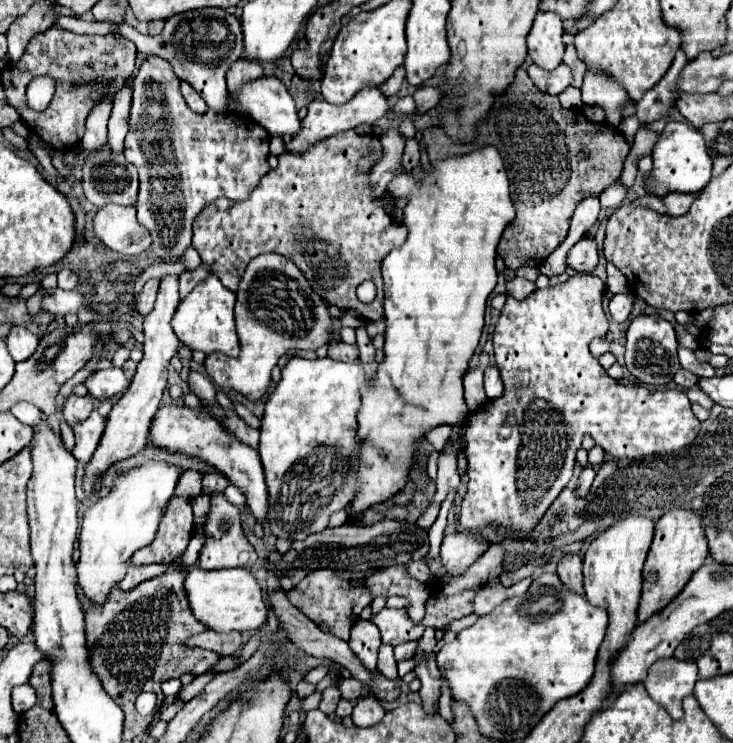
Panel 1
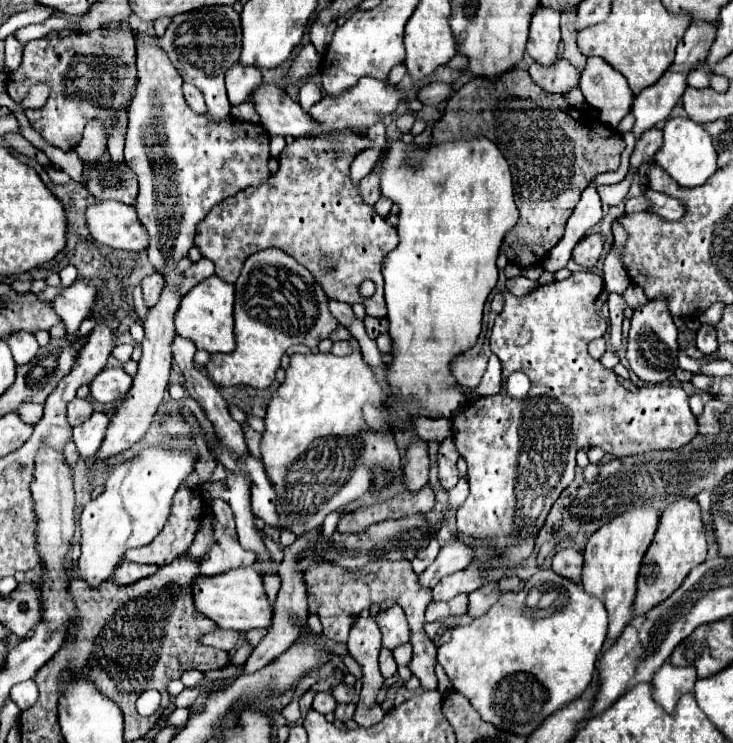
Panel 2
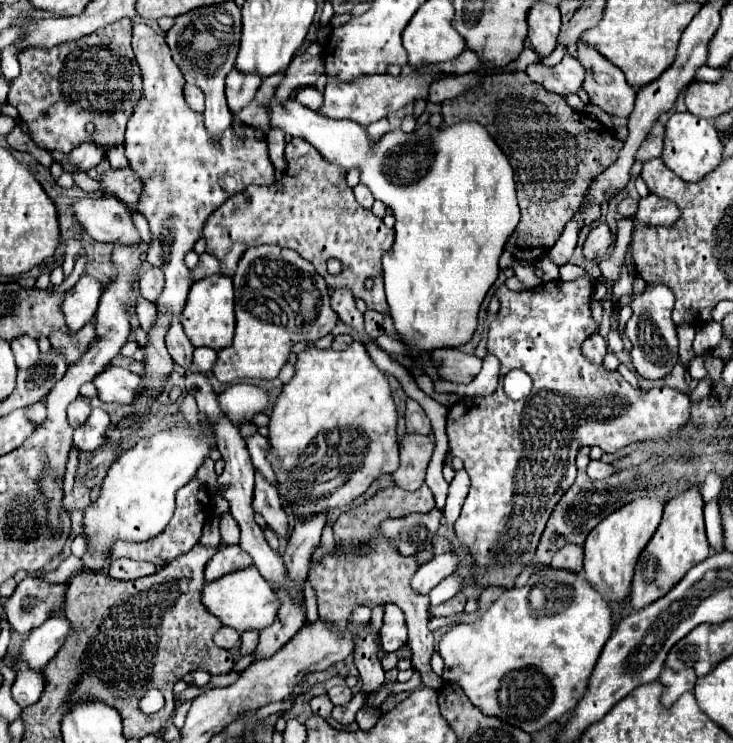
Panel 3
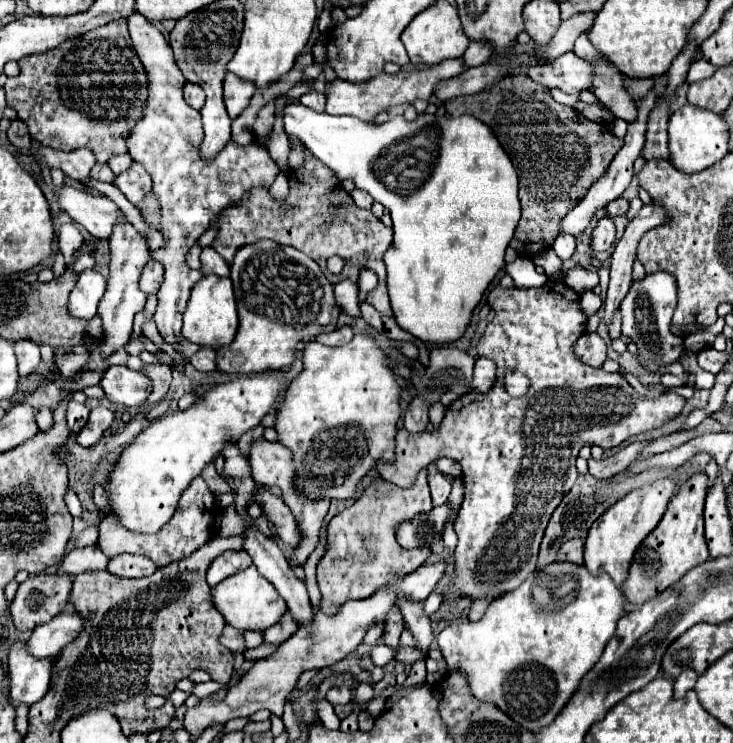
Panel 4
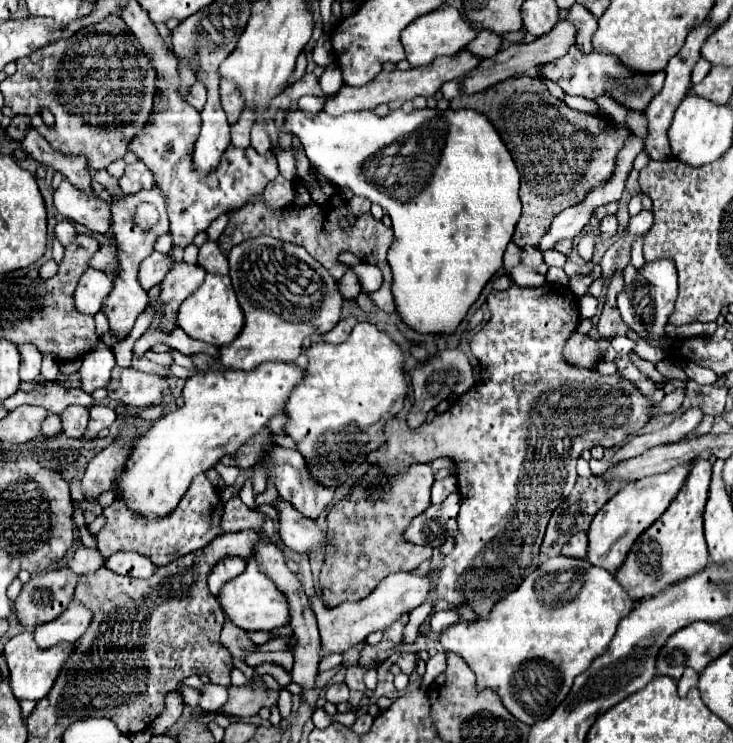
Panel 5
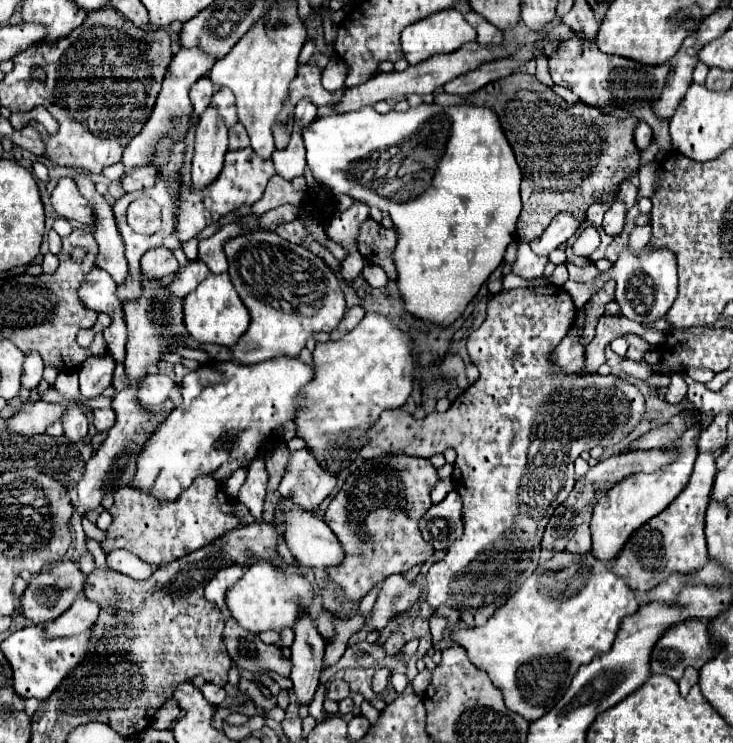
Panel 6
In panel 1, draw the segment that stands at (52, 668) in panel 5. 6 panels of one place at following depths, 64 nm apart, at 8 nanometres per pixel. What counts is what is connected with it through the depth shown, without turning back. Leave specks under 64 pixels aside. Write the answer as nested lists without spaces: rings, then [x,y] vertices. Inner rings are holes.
[[[30,684],[12,688],[12,708],[14,708],[16,714],[24,714],[34,704],[36,704],[36,692],[34,692],[34,688]]]

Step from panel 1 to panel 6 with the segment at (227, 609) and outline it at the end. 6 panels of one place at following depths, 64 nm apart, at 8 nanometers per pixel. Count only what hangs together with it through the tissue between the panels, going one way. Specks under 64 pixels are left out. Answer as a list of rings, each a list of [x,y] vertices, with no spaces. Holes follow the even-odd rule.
[[[270,562],[252,564],[246,574],[226,592],[226,606],[234,620],[250,630],[250,632],[264,632],[264,630],[282,630],[290,628],[302,610],[308,610],[312,602],[312,586],[308,580],[294,572],[284,572],[274,568]]]

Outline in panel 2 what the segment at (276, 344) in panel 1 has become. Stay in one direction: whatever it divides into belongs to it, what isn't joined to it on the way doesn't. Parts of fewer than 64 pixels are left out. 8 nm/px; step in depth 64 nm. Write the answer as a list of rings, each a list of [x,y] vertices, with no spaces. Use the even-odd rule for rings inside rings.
[[[278,248],[252,254],[236,282],[236,350],[232,354],[212,354],[206,364],[218,386],[250,386],[264,390],[274,382],[280,358],[294,344],[316,348],[320,340],[336,330],[338,320],[328,310],[328,298],[312,274],[292,256]]]

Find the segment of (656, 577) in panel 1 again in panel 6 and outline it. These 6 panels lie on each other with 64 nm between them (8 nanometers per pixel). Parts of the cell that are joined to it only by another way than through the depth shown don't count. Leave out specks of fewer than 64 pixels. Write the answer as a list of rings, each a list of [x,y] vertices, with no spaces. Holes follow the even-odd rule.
[[[700,452],[692,470],[692,476],[686,484],[686,488],[674,498],[674,502],[664,508],[658,516],[654,516],[648,524],[644,524],[640,530],[636,530],[632,534],[632,538],[628,540],[628,544],[624,546],[622,554],[610,564],[610,570],[624,578],[626,584],[636,590],[636,592],[648,592],[648,588],[656,588],[656,584],[660,584],[660,580],[666,580],[670,574],[692,574],[696,570],[700,570],[710,558],[708,558],[708,550],[706,550],[706,540],[704,540],[704,512],[706,506],[710,502],[710,492],[712,492],[712,484],[714,484],[714,476],[716,476],[716,462],[714,462],[714,454],[712,452]]]

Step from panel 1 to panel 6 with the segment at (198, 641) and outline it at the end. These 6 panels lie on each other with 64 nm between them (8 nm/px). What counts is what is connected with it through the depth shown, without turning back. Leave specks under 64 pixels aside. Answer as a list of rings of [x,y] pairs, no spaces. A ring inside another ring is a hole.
[[[234,618],[226,620],[224,644],[234,664],[242,670],[252,670],[254,674],[274,672],[278,676],[290,676],[292,662],[280,656],[280,648],[264,644],[256,634],[244,630]]]

